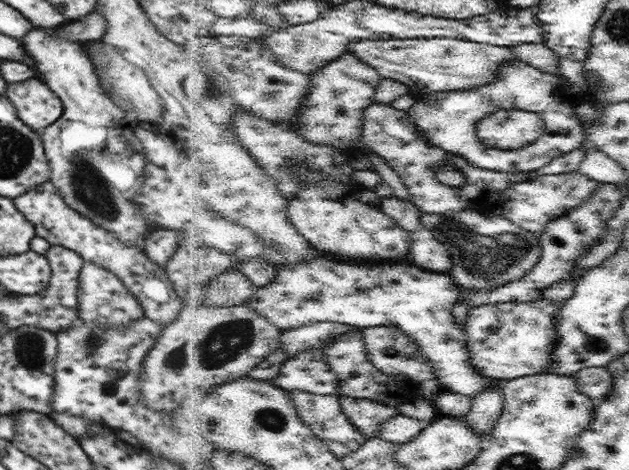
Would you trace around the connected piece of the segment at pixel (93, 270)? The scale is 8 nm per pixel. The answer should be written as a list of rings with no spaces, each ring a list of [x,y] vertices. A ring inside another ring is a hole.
[[[83,262],[79,278],[78,300],[79,322],[90,322],[97,327],[121,326],[144,318],[143,308],[137,302],[136,296],[121,283],[115,274],[94,263]]]

